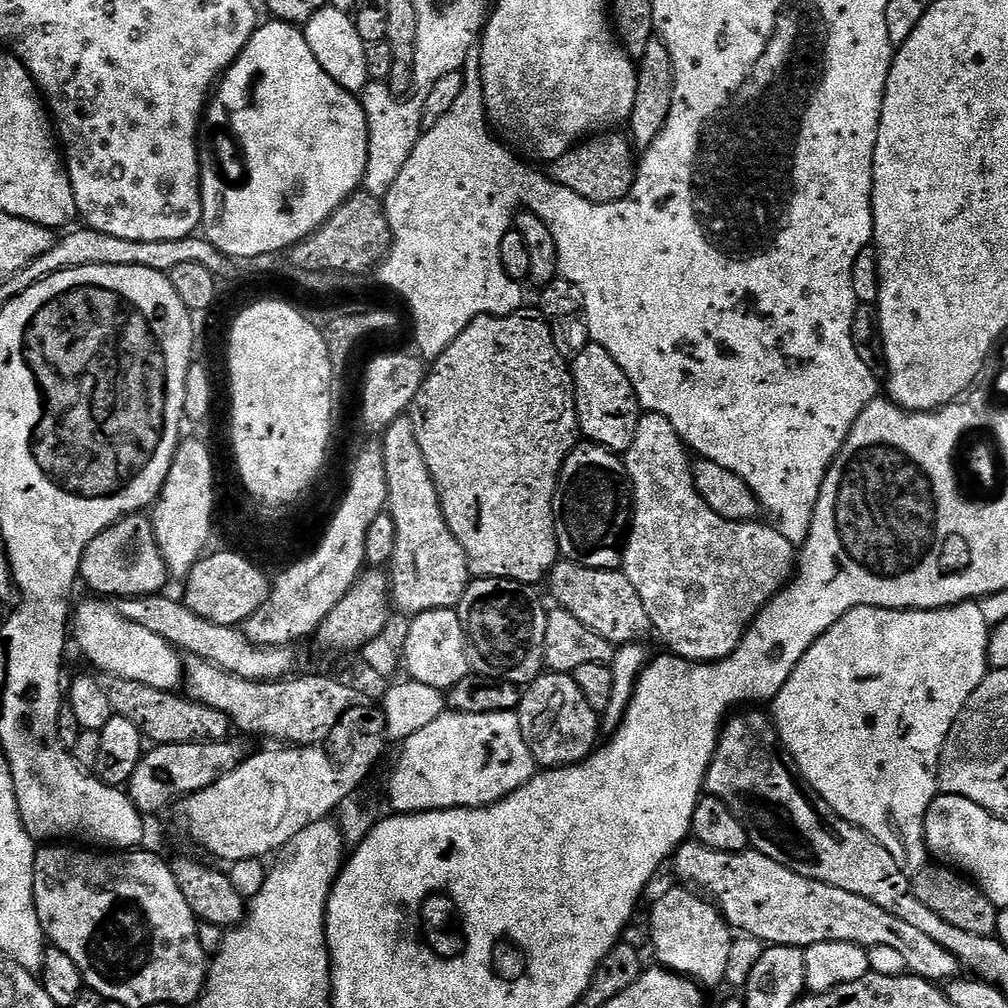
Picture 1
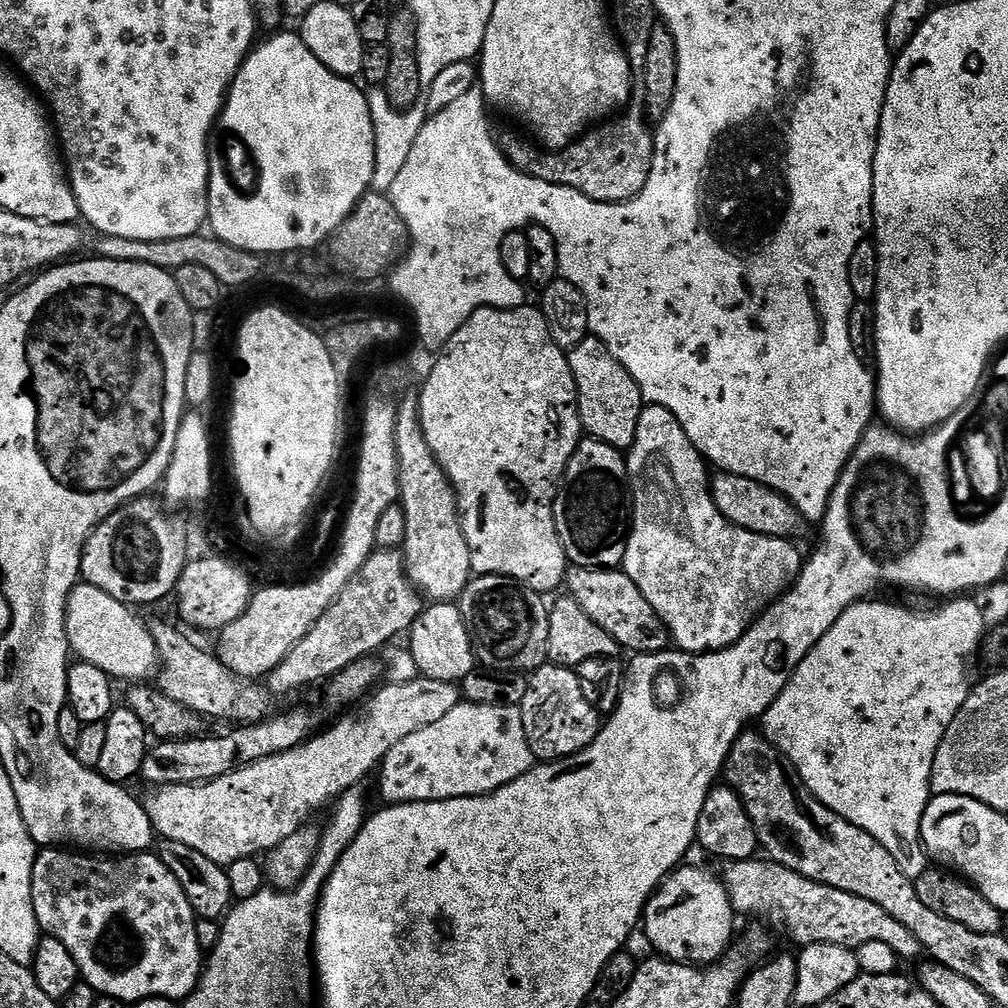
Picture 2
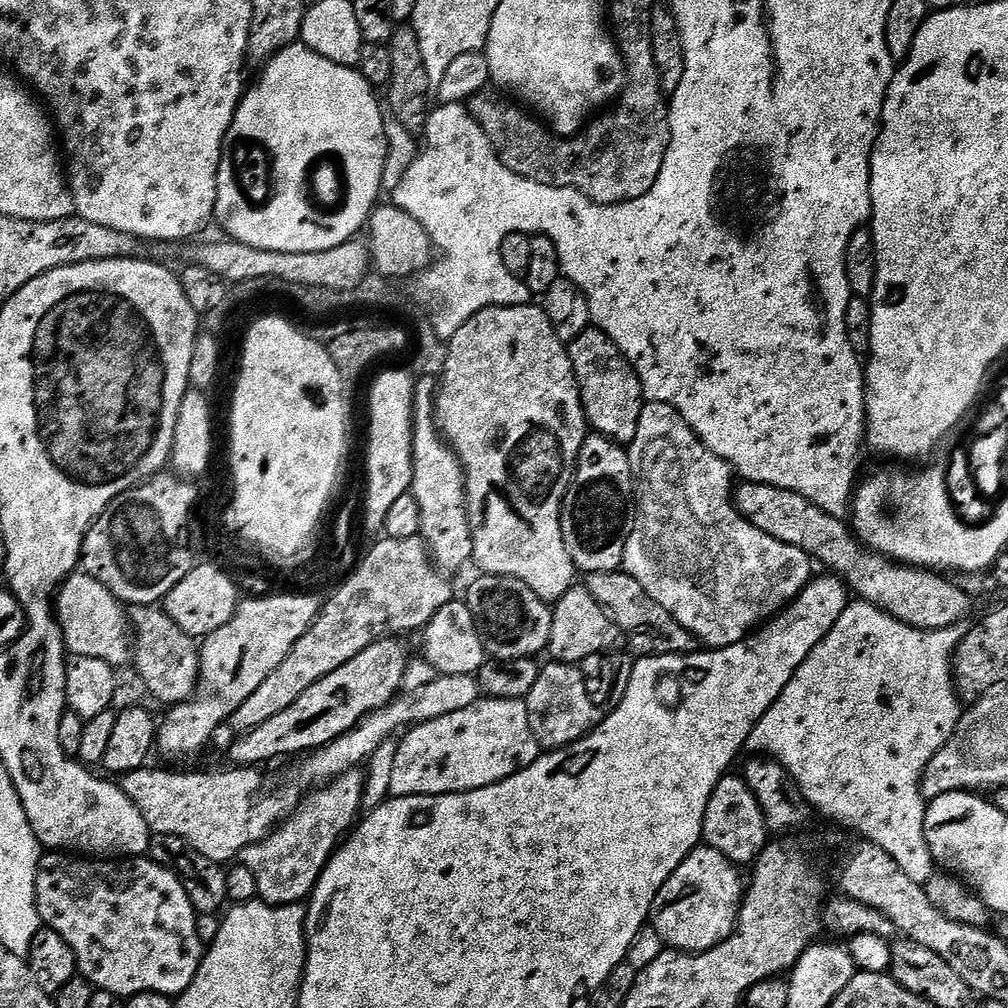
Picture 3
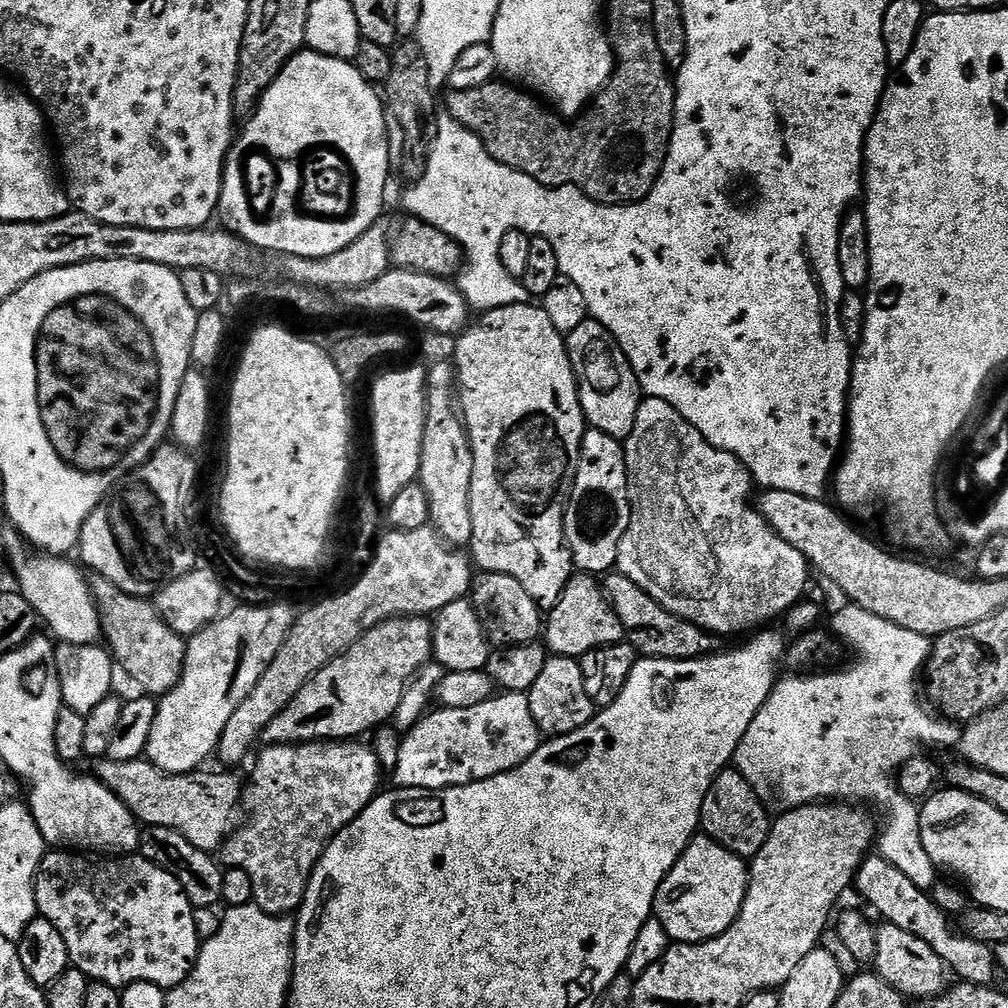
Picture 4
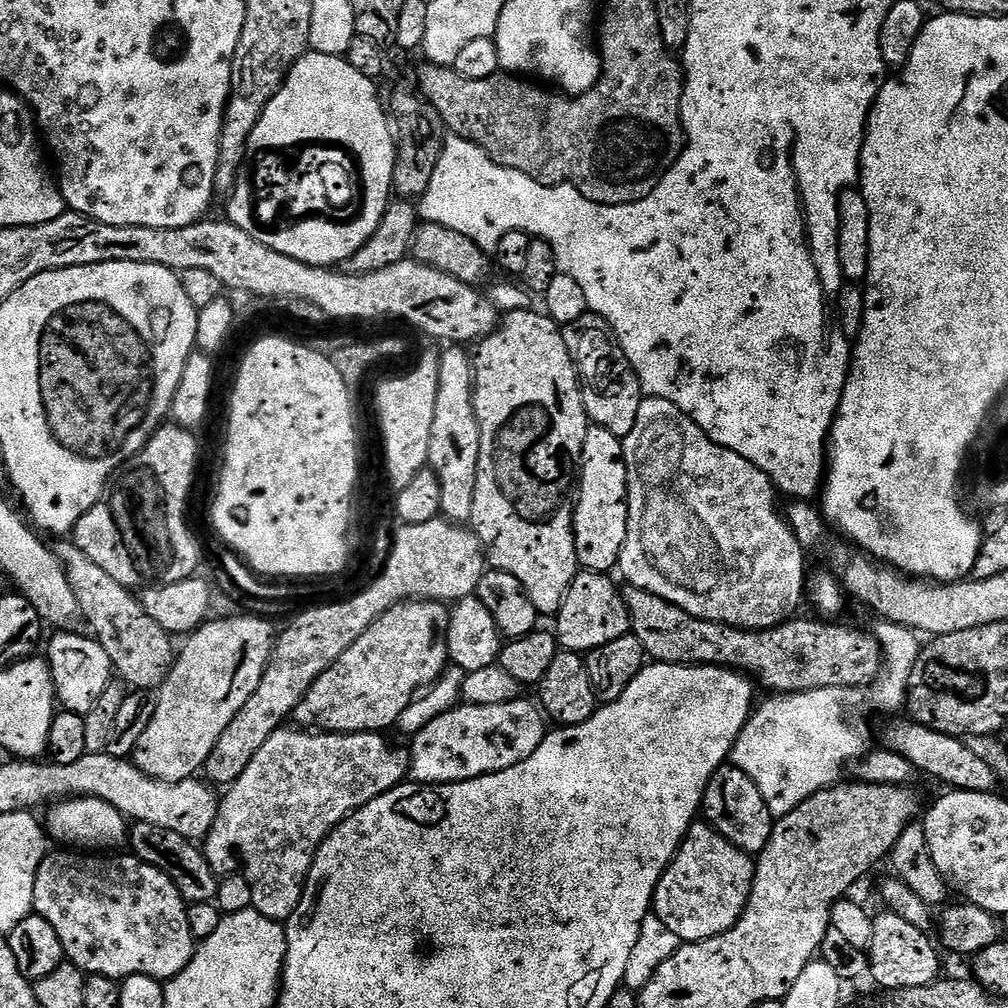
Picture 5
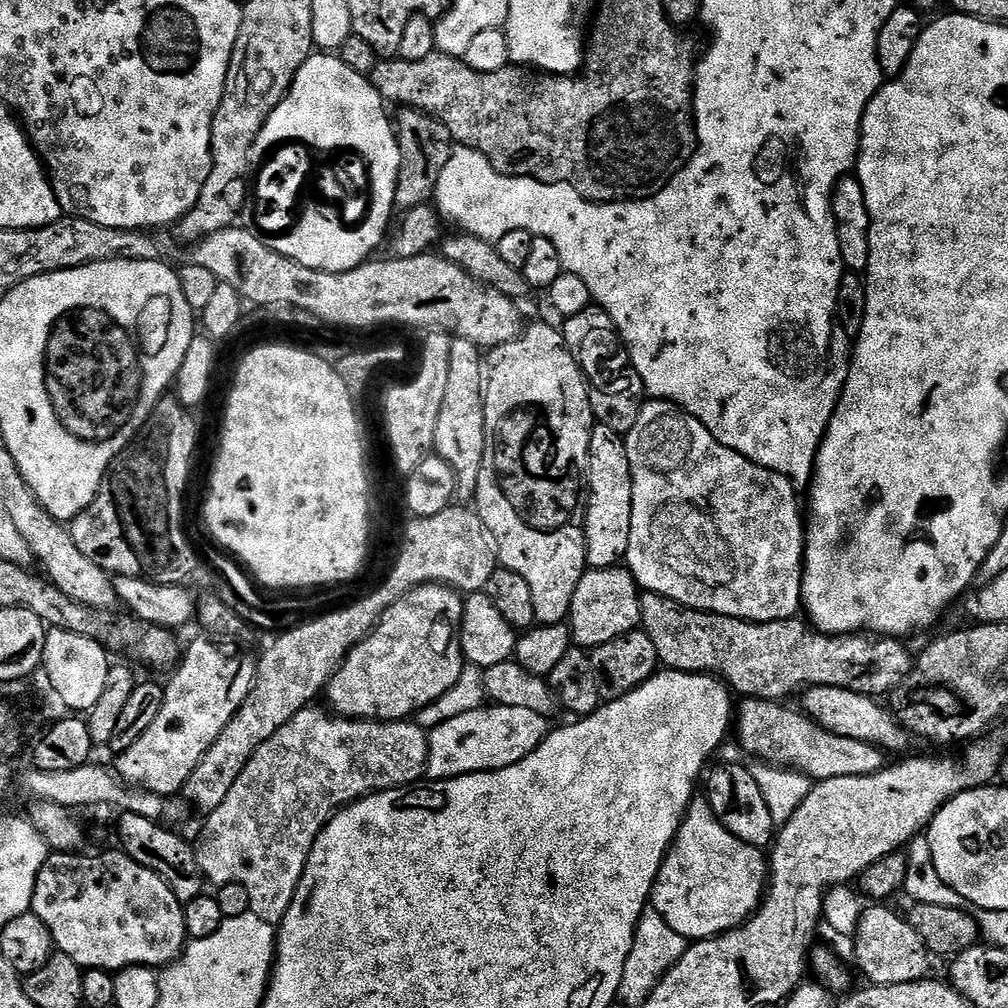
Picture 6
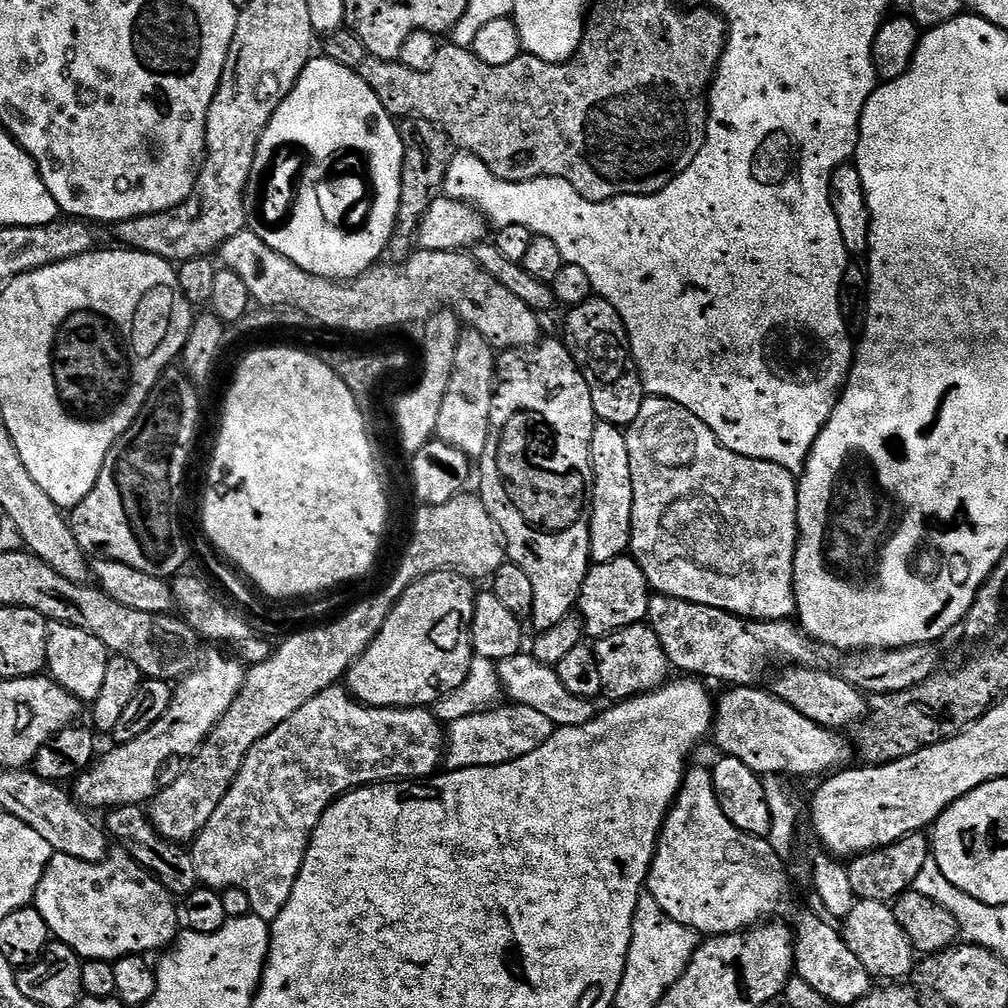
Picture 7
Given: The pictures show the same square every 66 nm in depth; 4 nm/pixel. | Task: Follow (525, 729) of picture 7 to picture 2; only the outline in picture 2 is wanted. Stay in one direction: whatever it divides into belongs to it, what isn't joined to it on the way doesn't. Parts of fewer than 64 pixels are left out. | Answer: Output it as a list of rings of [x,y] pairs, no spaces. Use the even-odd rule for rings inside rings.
[[[461,702],[450,710],[450,714],[445,714],[439,722],[433,722],[430,726],[416,731],[414,734],[406,734],[390,754],[386,754],[383,764],[379,765],[378,777],[380,776],[380,796],[384,799],[385,805],[409,804],[410,802],[430,802],[431,800],[449,800],[450,798],[466,798],[467,796],[485,796],[526,774],[534,766],[534,757],[530,750],[530,742],[526,742],[526,730],[522,726],[522,714],[519,707],[511,704],[469,704]]]

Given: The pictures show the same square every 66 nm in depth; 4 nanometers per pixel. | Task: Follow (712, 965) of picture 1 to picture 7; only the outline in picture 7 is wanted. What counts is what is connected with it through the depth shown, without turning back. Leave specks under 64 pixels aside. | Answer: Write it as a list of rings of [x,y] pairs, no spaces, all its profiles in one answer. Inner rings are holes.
[[[689,767],[680,783],[680,793],[664,820],[660,837],[656,839],[656,853],[648,872],[646,892],[670,918],[674,918],[674,922],[693,928],[708,938],[727,936],[729,932],[743,932],[759,925],[765,918],[775,917],[772,915],[783,906],[788,896],[784,864],[785,861],[768,845],[765,837],[751,836],[738,830],[734,822],[722,814],[722,806],[718,806],[714,794],[711,771],[707,767]]]

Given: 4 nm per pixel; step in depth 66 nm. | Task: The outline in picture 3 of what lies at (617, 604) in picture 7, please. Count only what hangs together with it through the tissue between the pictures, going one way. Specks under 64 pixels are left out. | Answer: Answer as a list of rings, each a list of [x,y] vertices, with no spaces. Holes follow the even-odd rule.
[[[573,586],[570,590],[566,590],[566,594],[562,594],[562,598],[556,601],[552,608],[552,625],[550,626],[550,642],[546,649],[547,655],[553,661],[562,664],[580,665],[586,658],[590,658],[590,654],[598,654],[599,652],[609,653],[617,647],[616,643],[621,643],[620,628],[608,616],[603,606],[600,605],[584,586]]]

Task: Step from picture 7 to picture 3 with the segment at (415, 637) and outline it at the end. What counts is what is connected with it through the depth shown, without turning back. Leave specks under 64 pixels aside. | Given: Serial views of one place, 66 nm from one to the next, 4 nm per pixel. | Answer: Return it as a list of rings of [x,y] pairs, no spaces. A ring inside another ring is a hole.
[[[396,638],[375,640],[362,650],[362,654],[354,654],[354,658],[338,666],[338,670],[330,670],[326,678],[318,678],[318,682],[314,682],[314,686],[304,691],[295,702],[290,702],[282,714],[274,714],[274,718],[262,722],[262,726],[254,726],[254,730],[239,733],[228,752],[231,763],[251,768],[268,764],[279,756],[299,757],[315,752],[346,734],[362,717],[396,699],[410,663],[410,655],[400,642]]]

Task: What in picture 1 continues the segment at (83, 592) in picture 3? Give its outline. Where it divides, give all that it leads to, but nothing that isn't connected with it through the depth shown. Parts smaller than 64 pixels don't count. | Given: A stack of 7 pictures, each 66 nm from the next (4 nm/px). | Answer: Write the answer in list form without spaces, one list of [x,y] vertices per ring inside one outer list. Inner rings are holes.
[[[88,598],[74,608],[74,644],[96,668],[109,672],[109,677],[154,686],[154,690],[171,692],[181,687],[184,679],[182,656],[158,634],[122,618],[122,614],[107,599]]]

